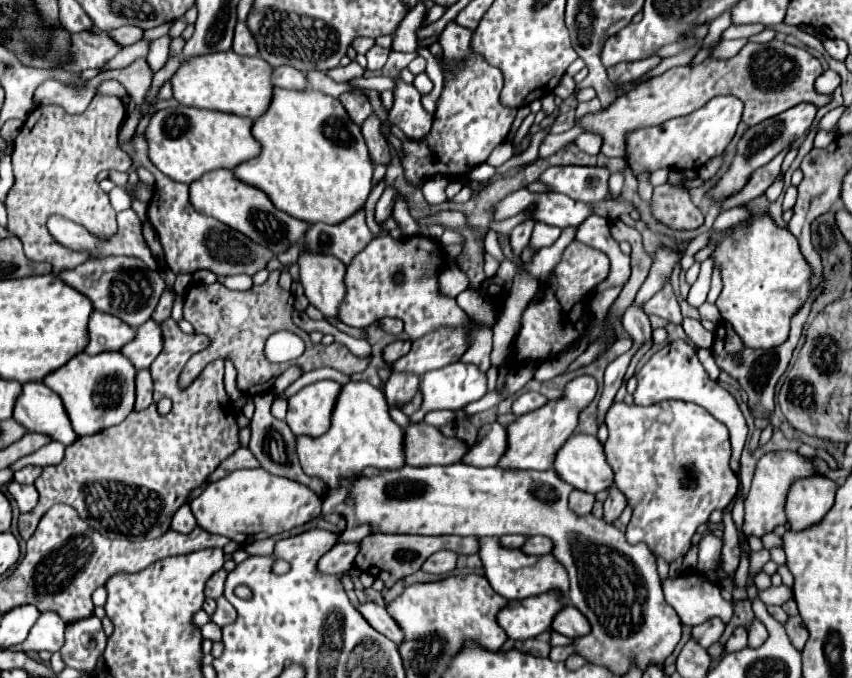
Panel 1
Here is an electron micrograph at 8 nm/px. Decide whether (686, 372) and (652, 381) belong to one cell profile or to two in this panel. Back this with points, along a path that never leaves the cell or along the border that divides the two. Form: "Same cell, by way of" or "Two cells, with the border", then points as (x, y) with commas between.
Same cell, by way of (669, 375)

